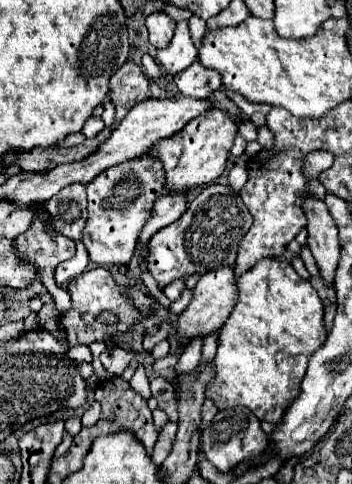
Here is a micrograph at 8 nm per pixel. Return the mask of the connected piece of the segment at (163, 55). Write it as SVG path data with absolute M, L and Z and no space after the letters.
M180 21L178 27L176 27L176 33L174 33L174 39L170 41L170 45L164 47L164 49L160 49L156 53L156 63L166 73L176 75L182 69L186 69L192 61L196 61L196 57L198 57L198 51L192 45L188 23L186 21Z

